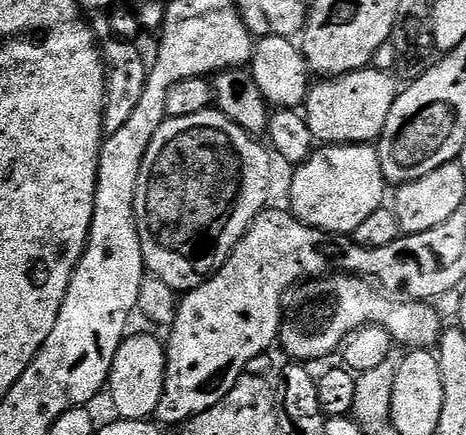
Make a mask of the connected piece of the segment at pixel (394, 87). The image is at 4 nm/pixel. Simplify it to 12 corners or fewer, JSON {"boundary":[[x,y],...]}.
{"boundary":[[372,66],[314,83],[314,141],[373,144],[399,84]]}

